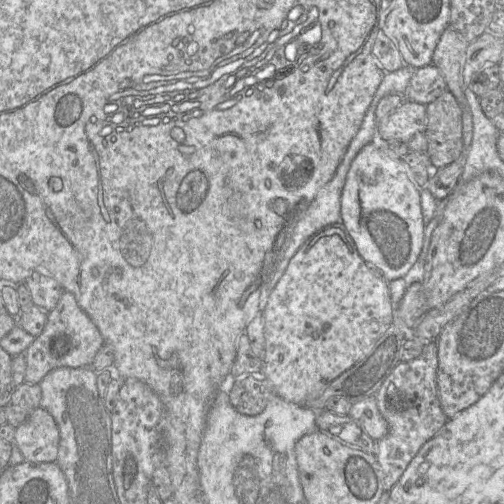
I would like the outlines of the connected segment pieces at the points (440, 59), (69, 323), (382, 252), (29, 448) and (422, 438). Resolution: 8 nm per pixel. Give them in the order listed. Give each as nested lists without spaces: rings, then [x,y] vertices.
[[[447,26],[434,50],[432,64],[444,76],[447,89],[463,109],[470,109],[464,95],[463,68],[468,42],[456,30]]]
[[[64,291],[56,307],[48,313],[43,331],[26,350],[24,382],[39,384],[50,371],[60,367],[91,367],[95,355],[104,344],[97,326],[79,307],[75,296]]]
[[[379,139],[364,146],[351,163],[341,196],[340,221],[353,239],[360,256],[374,265],[388,282],[398,278],[411,278],[416,272],[426,227],[420,189],[410,178],[403,159],[388,148],[383,148]]]
[[[38,407],[18,427],[15,428],[14,444],[26,462],[56,462],[60,434],[54,418]]]
[[[425,342],[422,353],[411,361],[398,363],[375,395],[389,428],[387,435],[376,444],[376,458],[383,472],[383,491],[388,494],[421,447],[447,423],[438,397],[437,369],[437,343]]]

